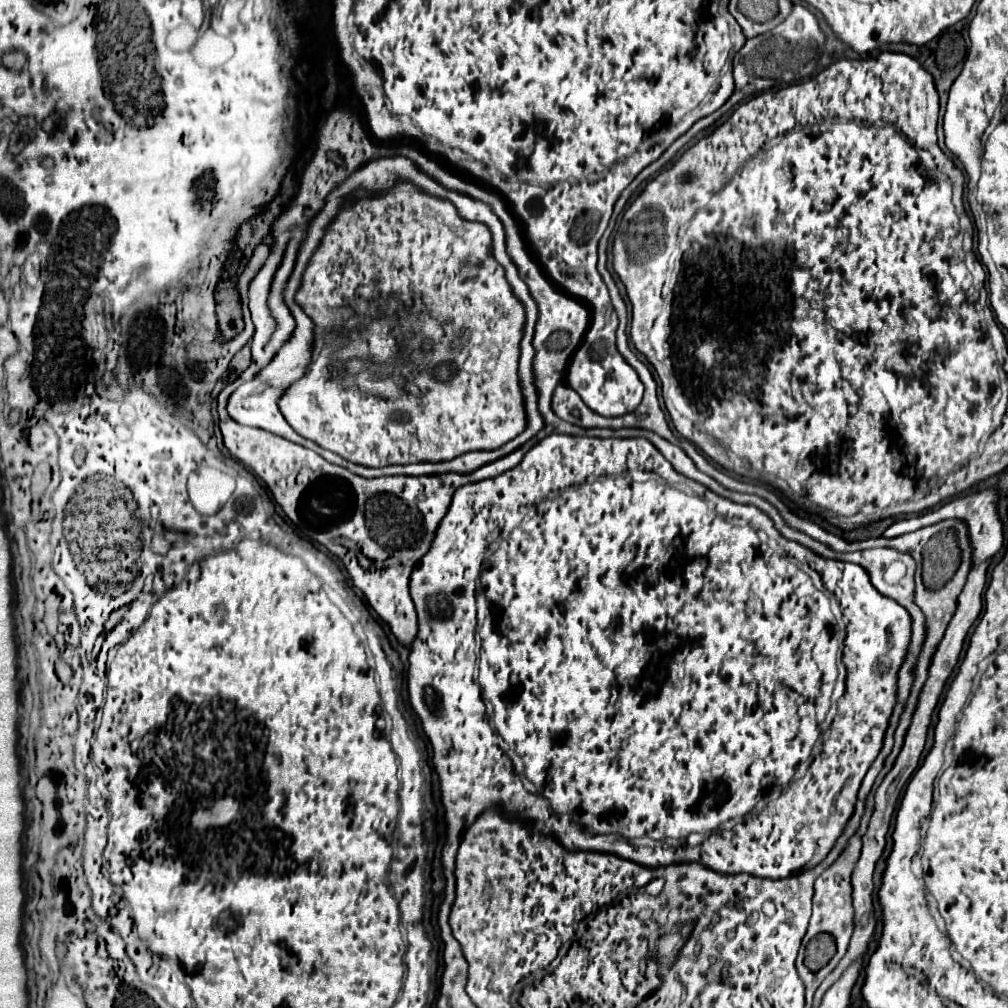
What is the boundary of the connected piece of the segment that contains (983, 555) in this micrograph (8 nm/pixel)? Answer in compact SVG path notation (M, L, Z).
M987 489L987 491L981 491L981 493L973 493L973 495L949 501L949 503L941 505L939 509L929 511L925 515L893 523L883 533L883 537L891 539L891 537L899 537L903 533L911 533L915 529L921 529L921 527L927 527L927 525L933 525L933 523L939 523L939 521L945 521L945 519L961 519L969 527L969 541L971 541L971 555L973 555L971 557L971 569L973 569L975 565L981 565L983 561L991 559L1001 549L1001 545L1003 545L1003 525L1001 525L1001 519L997 515L997 507L995 507L997 497L999 497L999 493L995 489Z

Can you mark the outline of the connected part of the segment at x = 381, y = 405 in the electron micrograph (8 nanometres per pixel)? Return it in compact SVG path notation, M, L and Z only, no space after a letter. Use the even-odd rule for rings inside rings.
M399 181L389 191L379 191L375 195L363 189L353 191L337 217L327 225L319 247L311 255L295 301L319 331L327 329L333 333L343 323L343 317L351 317L345 303L351 291L361 291L365 299L373 299L379 293L399 293L407 311L427 311L431 317L439 319L445 337L441 343L431 341L427 345L425 353L429 353L429 361L423 357L413 359L413 375L419 373L419 387L423 391L421 399L411 397L407 391L403 391L399 399L375 399L361 393L353 377L343 371L333 379L329 367L323 371L309 369L301 379L293 381L277 401L287 423L323 449L335 451L343 459L365 467L407 465L415 461L439 463L469 451L493 451L515 439L523 427L527 427L517 365L521 355L519 341L523 339L525 327L525 307L507 283L505 269L495 261L491 243L487 225L461 219L451 201L429 195L413 183ZM475 347L479 347L479 373L469 371L465 365Z

